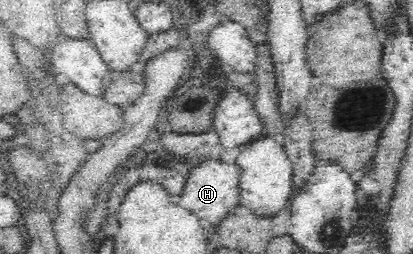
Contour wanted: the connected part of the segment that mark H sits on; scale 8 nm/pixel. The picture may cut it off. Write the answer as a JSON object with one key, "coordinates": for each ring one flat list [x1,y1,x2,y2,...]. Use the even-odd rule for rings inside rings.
{"coordinates":[[215,159,194,165,191,167,183,193,179,196,176,204,189,209,197,217,206,220,208,226,216,226,239,203,241,172,242,169,234,162,223,162]]}

